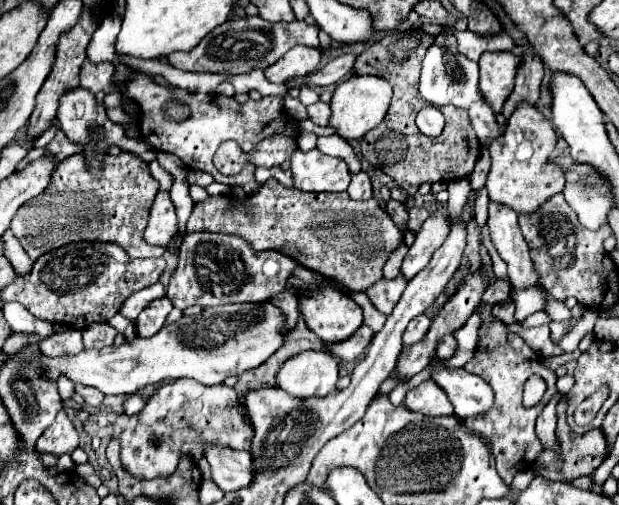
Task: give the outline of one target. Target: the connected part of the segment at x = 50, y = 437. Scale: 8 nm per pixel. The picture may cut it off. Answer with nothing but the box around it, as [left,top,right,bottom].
[36,410,78,456]

